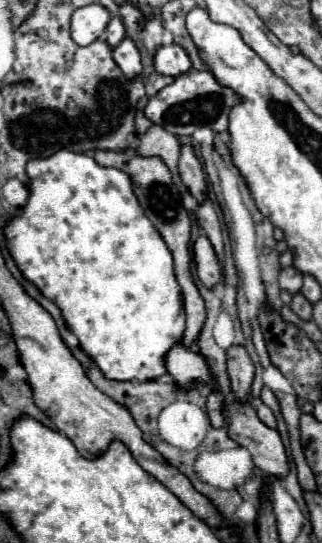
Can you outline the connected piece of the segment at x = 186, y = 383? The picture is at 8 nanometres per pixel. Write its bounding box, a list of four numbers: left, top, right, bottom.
[166,344,216,388]

